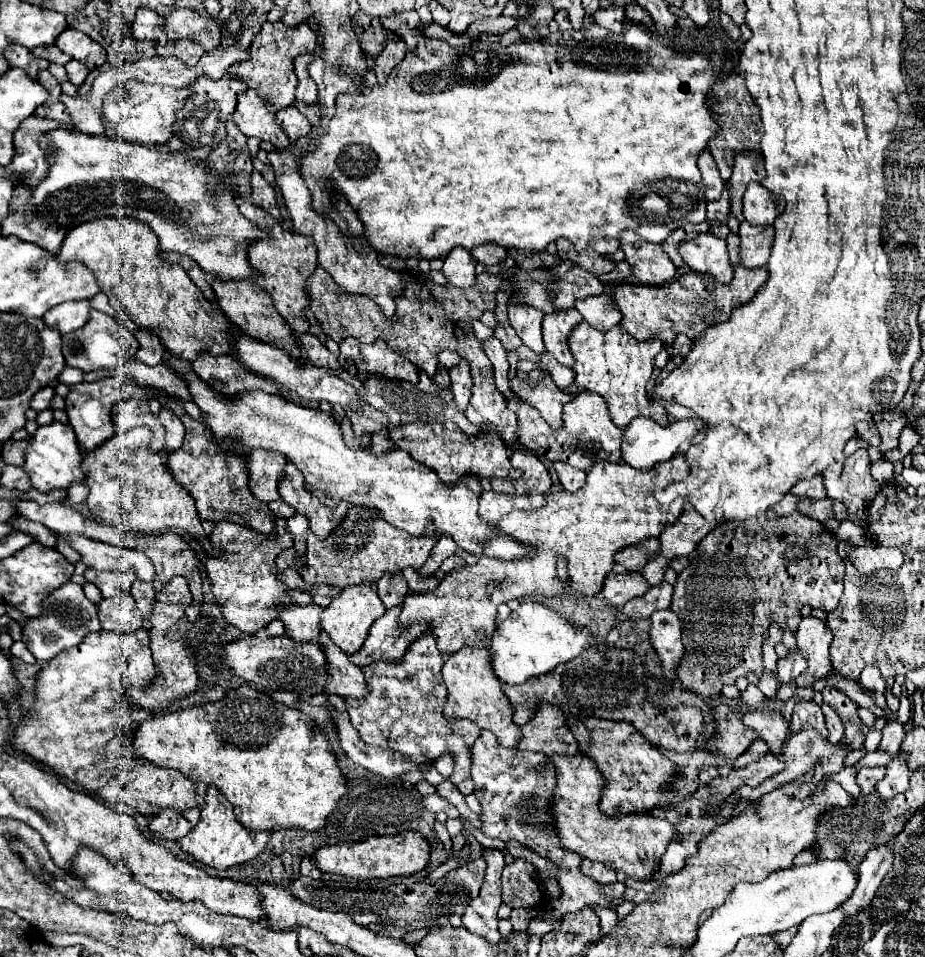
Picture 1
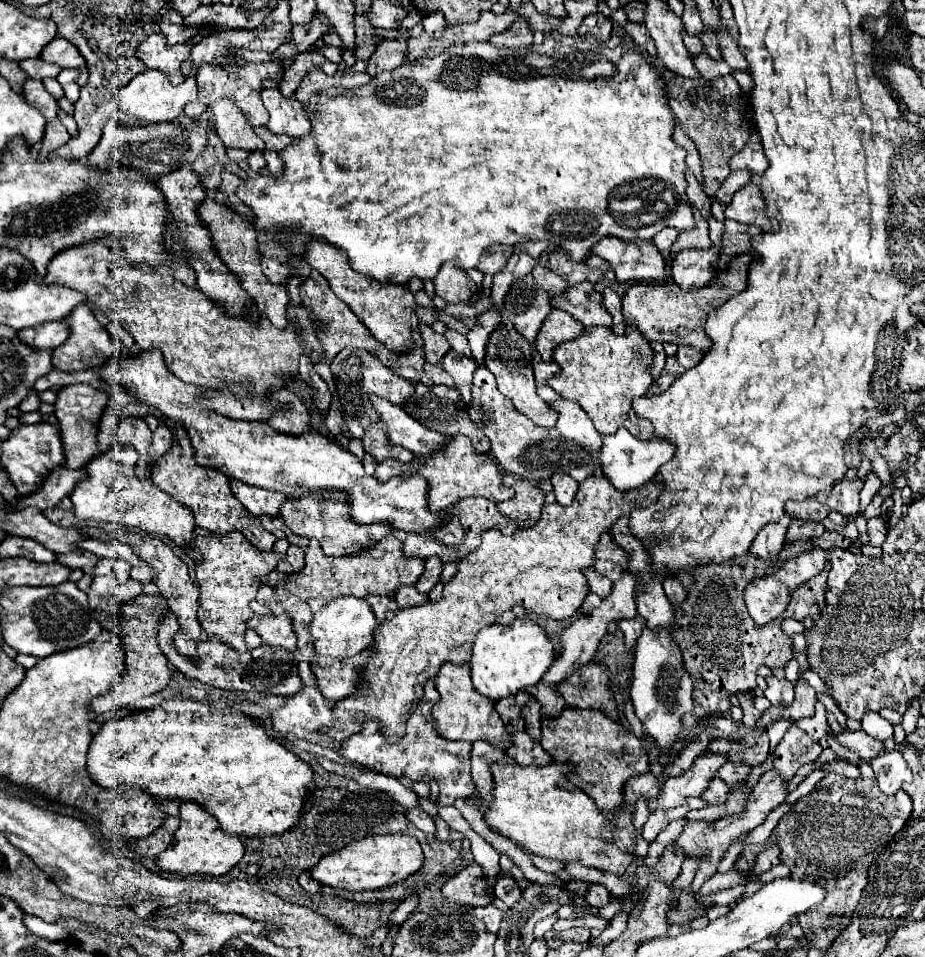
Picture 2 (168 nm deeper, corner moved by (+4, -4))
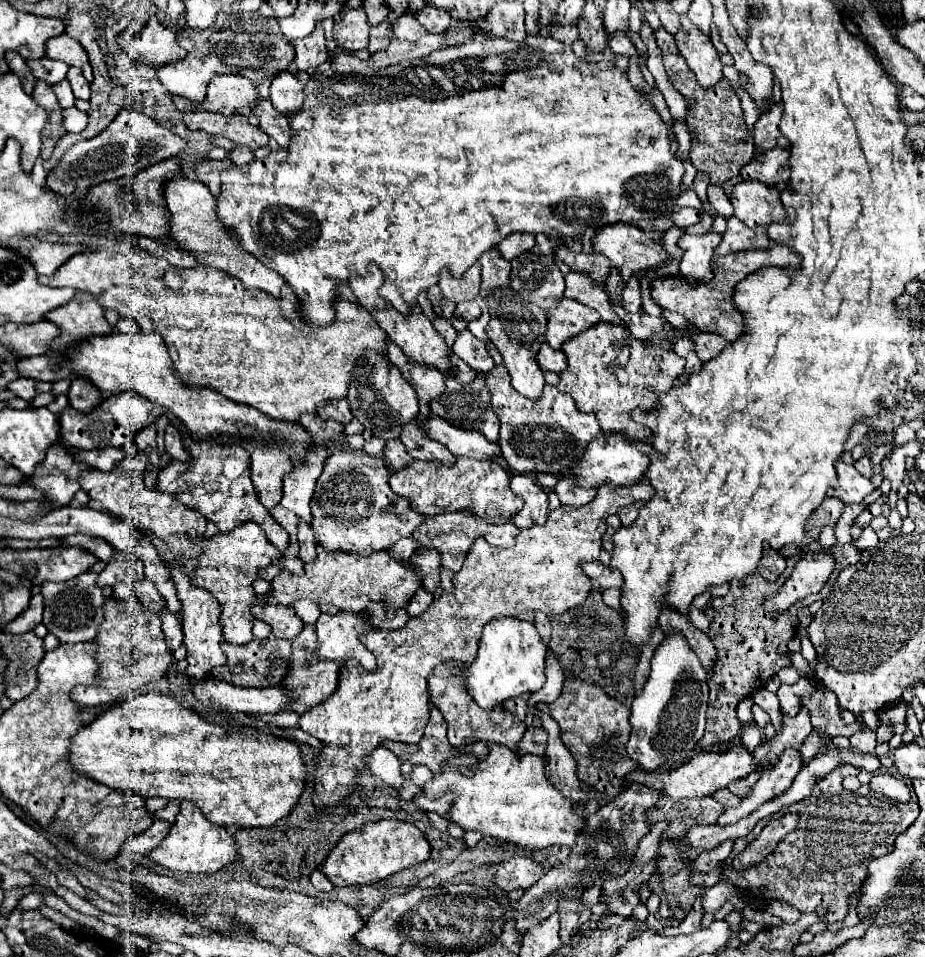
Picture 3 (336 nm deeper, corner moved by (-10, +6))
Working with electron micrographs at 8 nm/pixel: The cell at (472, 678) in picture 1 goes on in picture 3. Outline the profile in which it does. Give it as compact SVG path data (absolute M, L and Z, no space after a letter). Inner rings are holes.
M443 663L439 667L435 667L435 671L431 671L429 679L429 701L441 711L441 715L447 721L447 739L453 747L461 747L461 745L471 745L477 741L485 741L485 743L499 743L509 747L511 751L517 751L517 741L523 737L527 725L519 719L515 719L515 715L507 715L507 711L503 711L501 707L495 707L495 711L483 711L479 705L471 703L471 697L467 695L467 689L463 689L463 677L455 675L455 663Z

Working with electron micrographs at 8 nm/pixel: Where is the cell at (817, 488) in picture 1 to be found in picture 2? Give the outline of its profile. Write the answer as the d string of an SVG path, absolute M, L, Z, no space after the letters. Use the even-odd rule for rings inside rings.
M809 497L805 501L787 501L785 503L785 511L795 517L795 519L803 519L803 521L823 521L829 515L829 507L819 503L815 497Z

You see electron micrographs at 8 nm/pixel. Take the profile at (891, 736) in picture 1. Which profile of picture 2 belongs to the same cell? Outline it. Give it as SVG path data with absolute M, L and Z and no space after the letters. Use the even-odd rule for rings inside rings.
M863 729L859 731L845 731L843 735L839 735L839 741L841 745L845 745L847 749L853 749L863 761L871 761L873 757L881 755L885 751L883 743L873 739L871 735L867 735Z

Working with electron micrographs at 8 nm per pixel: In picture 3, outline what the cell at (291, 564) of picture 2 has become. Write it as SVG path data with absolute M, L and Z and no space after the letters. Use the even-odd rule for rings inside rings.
M303 523L305 527L307 527L307 531L299 531L299 557L301 557L301 561L303 563L309 563L309 561L313 561L315 559L315 555L317 555L317 543L315 543L315 539L313 539L313 531L311 531L311 527L307 525L307 523Z

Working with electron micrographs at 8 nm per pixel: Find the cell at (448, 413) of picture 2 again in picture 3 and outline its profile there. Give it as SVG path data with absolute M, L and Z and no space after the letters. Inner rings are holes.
M479 373L475 377L475 381L469 383L469 385L461 385L455 377L447 377L447 393L443 393L437 401L433 401L431 409L437 417L449 421L455 427L471 429L471 431L483 431L483 435L491 443L499 441L499 419L497 419L497 415L491 407L491 395L489 395L489 389L485 385L485 375L483 373Z

